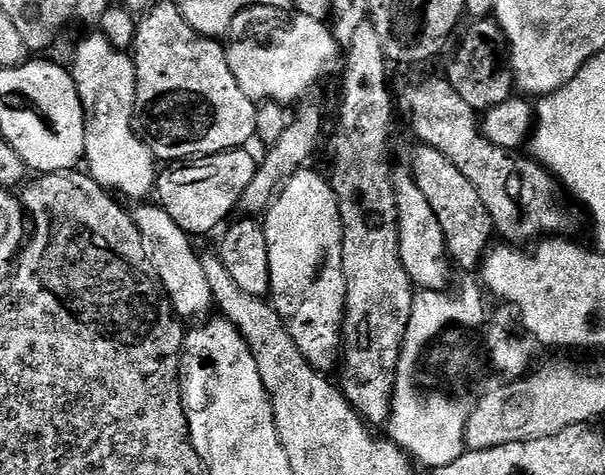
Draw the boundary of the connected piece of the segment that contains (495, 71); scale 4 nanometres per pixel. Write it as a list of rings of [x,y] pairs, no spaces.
[[[478,20],[470,30],[470,35],[462,42],[462,47],[458,50],[458,55],[450,62],[450,74],[448,80],[468,104],[479,112],[485,112],[497,105],[508,101],[516,90],[514,71],[508,68],[507,63],[502,63],[502,58],[498,55],[498,50],[494,46],[503,45],[504,35],[502,27],[494,20]]]

